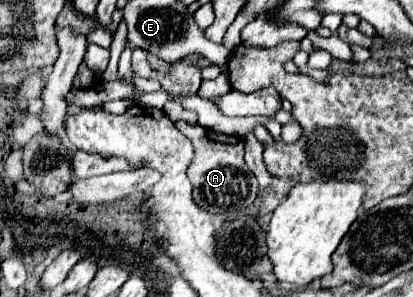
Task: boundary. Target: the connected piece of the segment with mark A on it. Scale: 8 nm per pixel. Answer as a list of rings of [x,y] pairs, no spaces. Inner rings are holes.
[[[176,121],[174,123],[180,133],[184,133],[192,145],[194,145],[194,161],[188,167],[188,179],[194,185],[194,201],[200,209],[206,209],[208,213],[222,213],[222,211],[234,211],[234,209],[246,209],[254,203],[258,197],[258,181],[250,169],[246,169],[244,163],[244,145],[240,137],[216,133],[212,129],[206,129],[198,123],[186,123]]]

